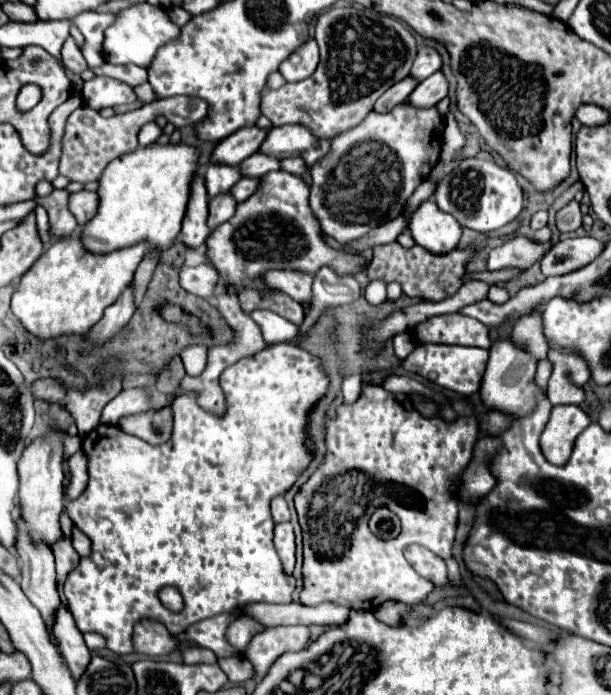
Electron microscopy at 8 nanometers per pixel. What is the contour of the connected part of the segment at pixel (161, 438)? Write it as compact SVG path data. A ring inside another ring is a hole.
M166 405L156 411L138 413L138 415L124 415L120 419L120 429L132 433L152 445L160 445L170 439L172 431L172 409Z

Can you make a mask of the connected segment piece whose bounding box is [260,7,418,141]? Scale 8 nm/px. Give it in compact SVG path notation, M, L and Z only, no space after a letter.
M332 7L320 13L314 39L320 47L320 63L314 75L298 83L286 83L282 89L264 91L260 109L274 127L304 125L314 137L326 141L334 141L340 133L356 127L384 91L408 77L418 51L410 29L402 21L362 7Z

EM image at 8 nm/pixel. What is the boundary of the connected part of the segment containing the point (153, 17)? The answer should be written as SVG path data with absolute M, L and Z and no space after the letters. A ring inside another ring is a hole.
M136 3L130 9L124 9L116 15L114 23L104 31L104 59L112 65L140 65L148 67L156 55L156 49L164 43L176 39L180 33L180 27L176 27L168 15L166 9L154 7L148 3Z

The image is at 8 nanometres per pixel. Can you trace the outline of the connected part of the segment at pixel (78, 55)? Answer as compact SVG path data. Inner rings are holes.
M68 37L64 47L62 47L62 61L64 61L64 67L68 67L74 75L80 75L82 71L88 69L84 57L82 57L82 51L76 47L74 39Z

